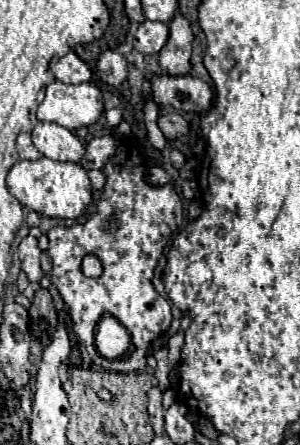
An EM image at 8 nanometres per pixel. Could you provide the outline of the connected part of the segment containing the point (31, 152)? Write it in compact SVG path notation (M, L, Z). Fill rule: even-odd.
M20 134L16 138L16 148L18 148L18 154L22 160L38 160L42 154L34 148L32 140L30 140L30 134Z

